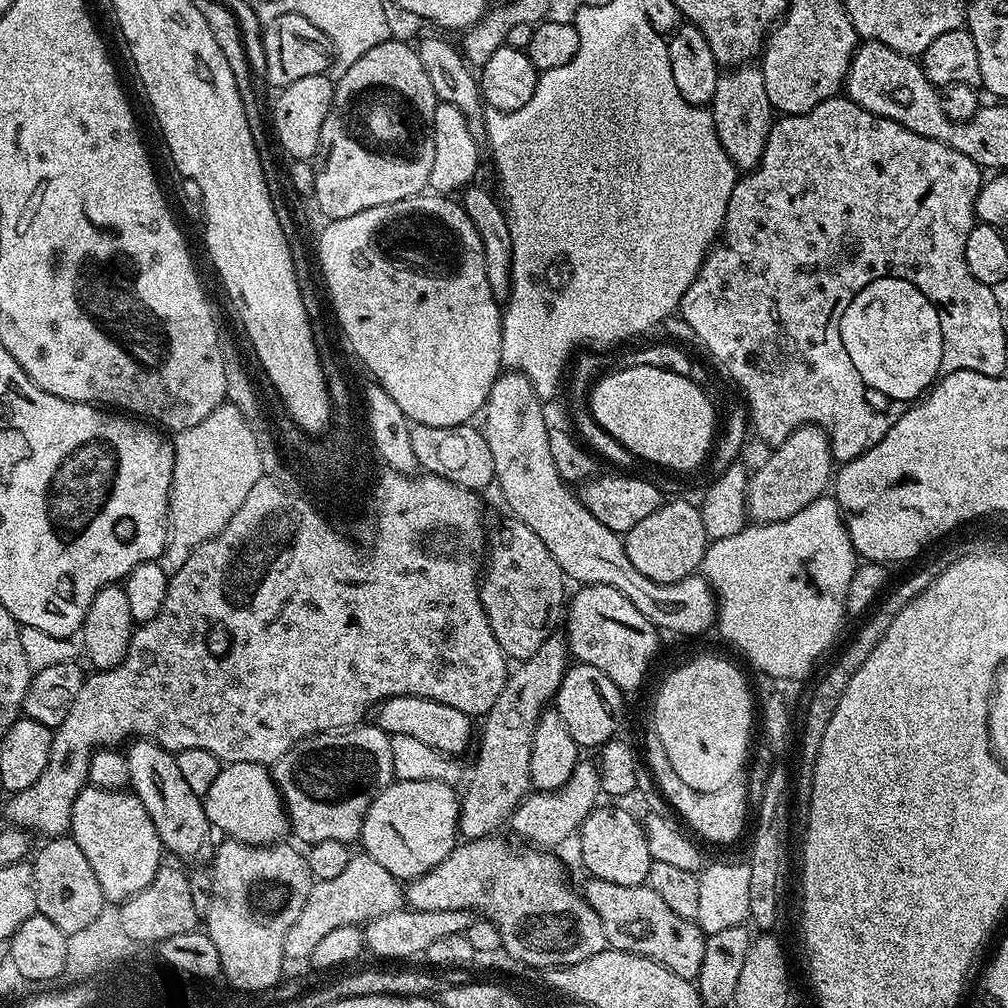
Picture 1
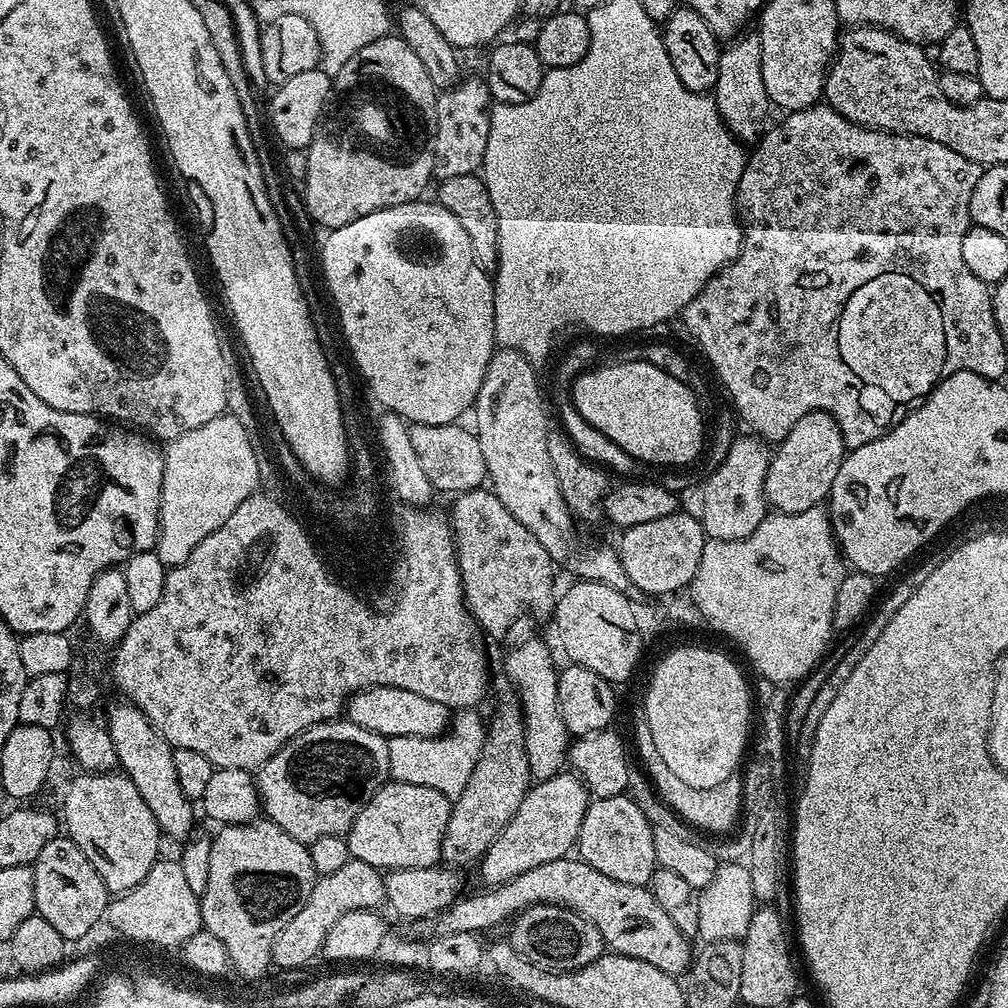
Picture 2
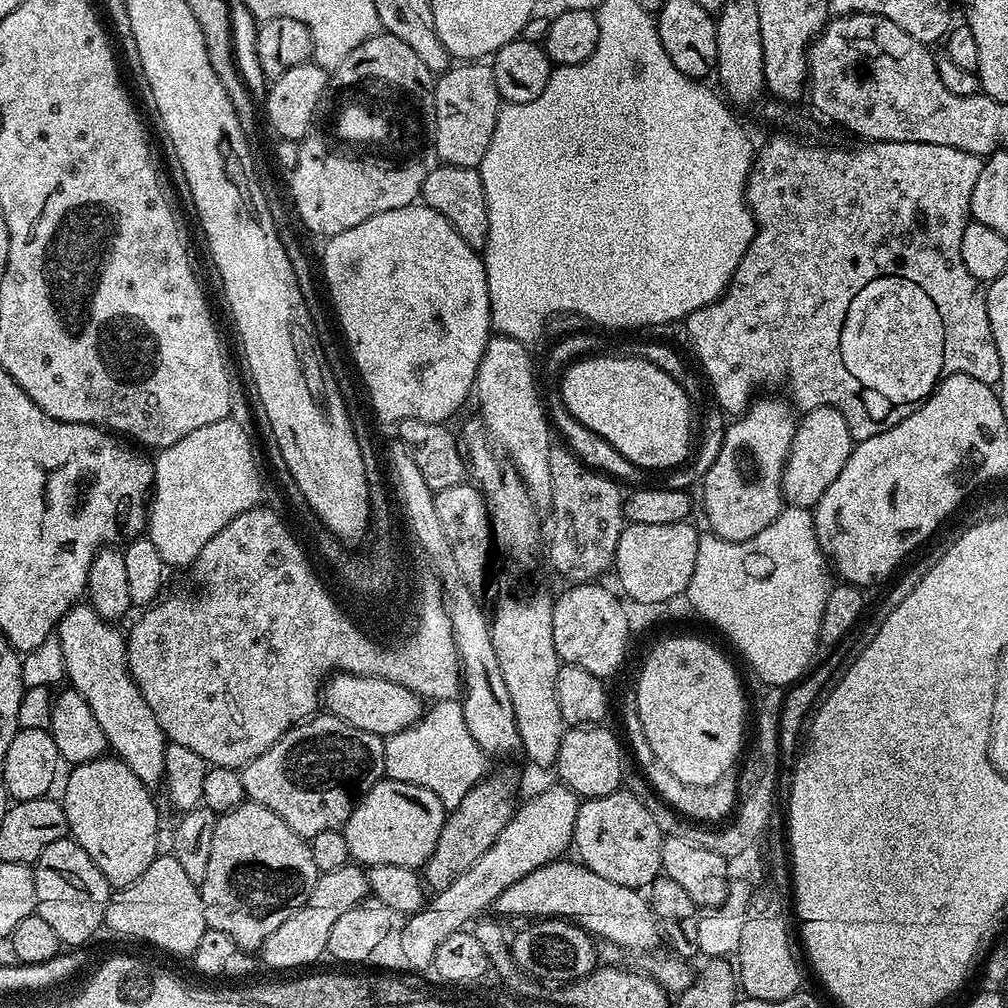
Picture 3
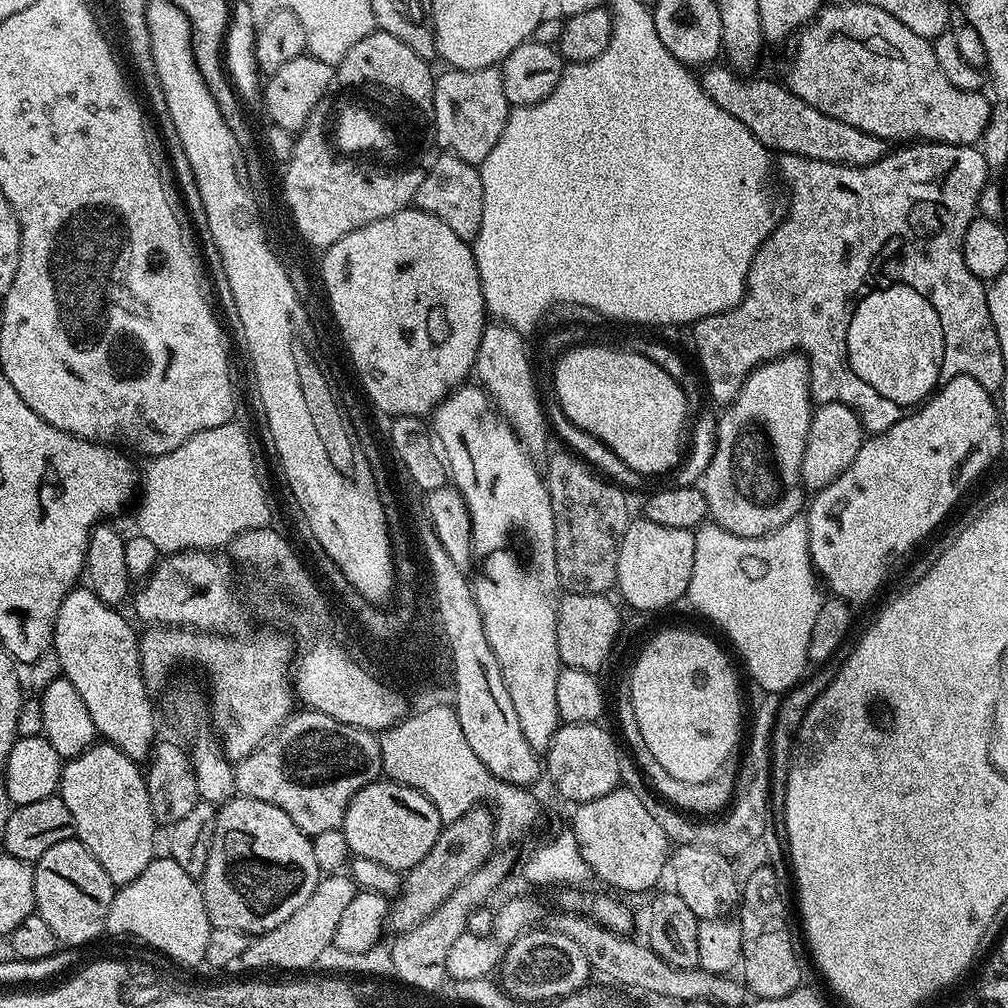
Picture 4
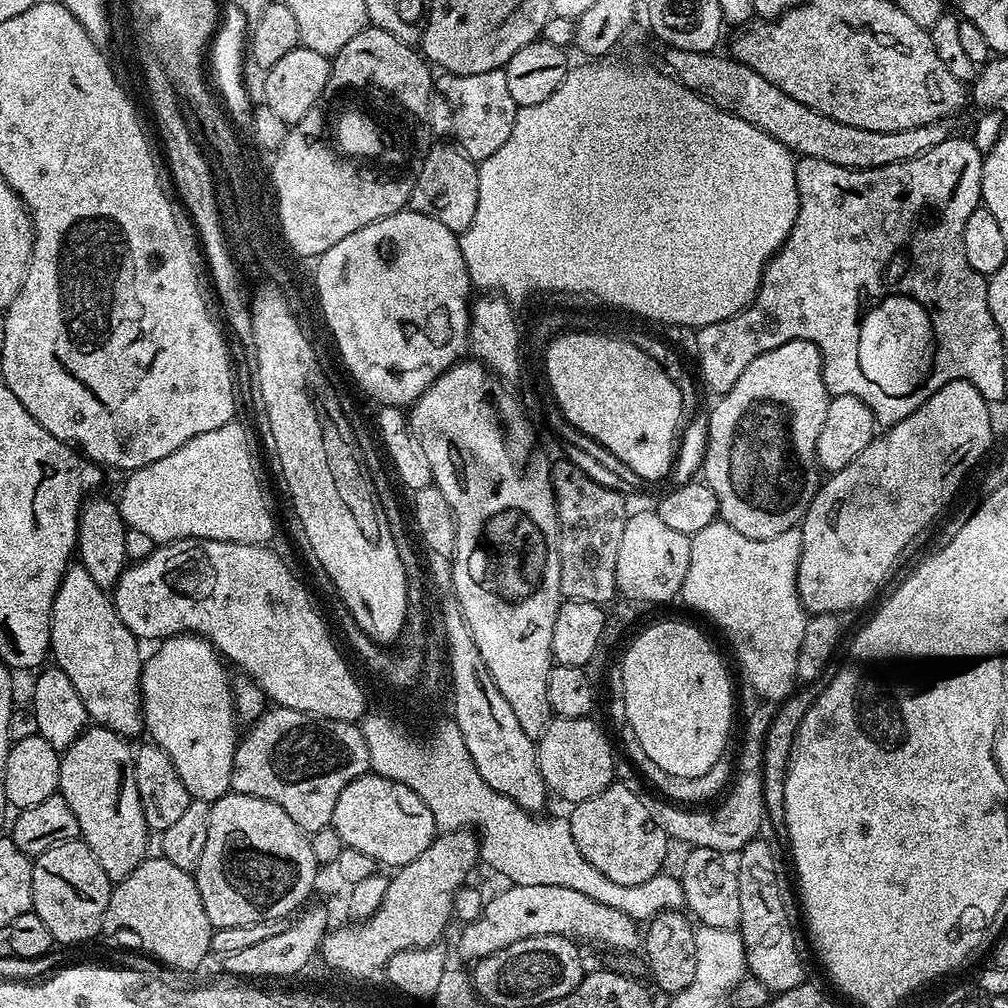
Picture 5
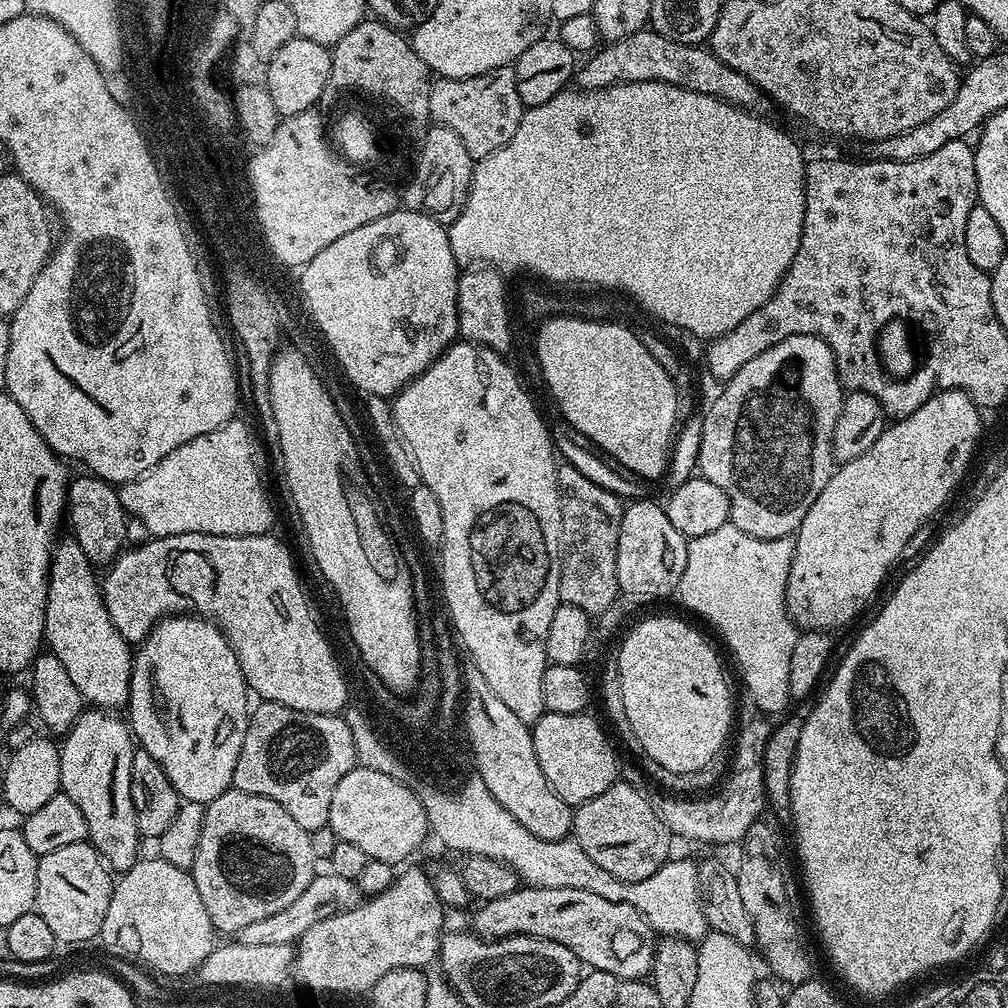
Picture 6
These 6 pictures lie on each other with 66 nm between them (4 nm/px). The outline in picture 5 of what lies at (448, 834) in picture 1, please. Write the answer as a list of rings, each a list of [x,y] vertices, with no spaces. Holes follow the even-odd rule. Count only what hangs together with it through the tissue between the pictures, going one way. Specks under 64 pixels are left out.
[[[375,774],[358,777],[346,786],[346,790],[342,790],[342,794],[338,794],[338,806],[334,806],[331,827],[338,830],[347,847],[370,854],[377,865],[389,864],[392,870],[414,862],[414,858],[429,848],[438,835],[430,806],[426,806],[414,790]]]

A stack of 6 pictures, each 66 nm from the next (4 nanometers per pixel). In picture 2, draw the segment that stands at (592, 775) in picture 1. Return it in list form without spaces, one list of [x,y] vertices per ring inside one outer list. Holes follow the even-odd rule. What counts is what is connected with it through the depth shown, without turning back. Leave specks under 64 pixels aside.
[[[561,770],[555,776],[533,783],[526,798],[522,798],[522,806],[514,810],[514,818],[510,818],[502,834],[498,834],[479,861],[480,876],[485,885],[496,888],[518,878],[518,874],[526,874],[526,870],[534,870],[534,866],[565,859],[571,853],[568,851],[577,847],[582,818],[589,803],[587,785],[571,770]]]

